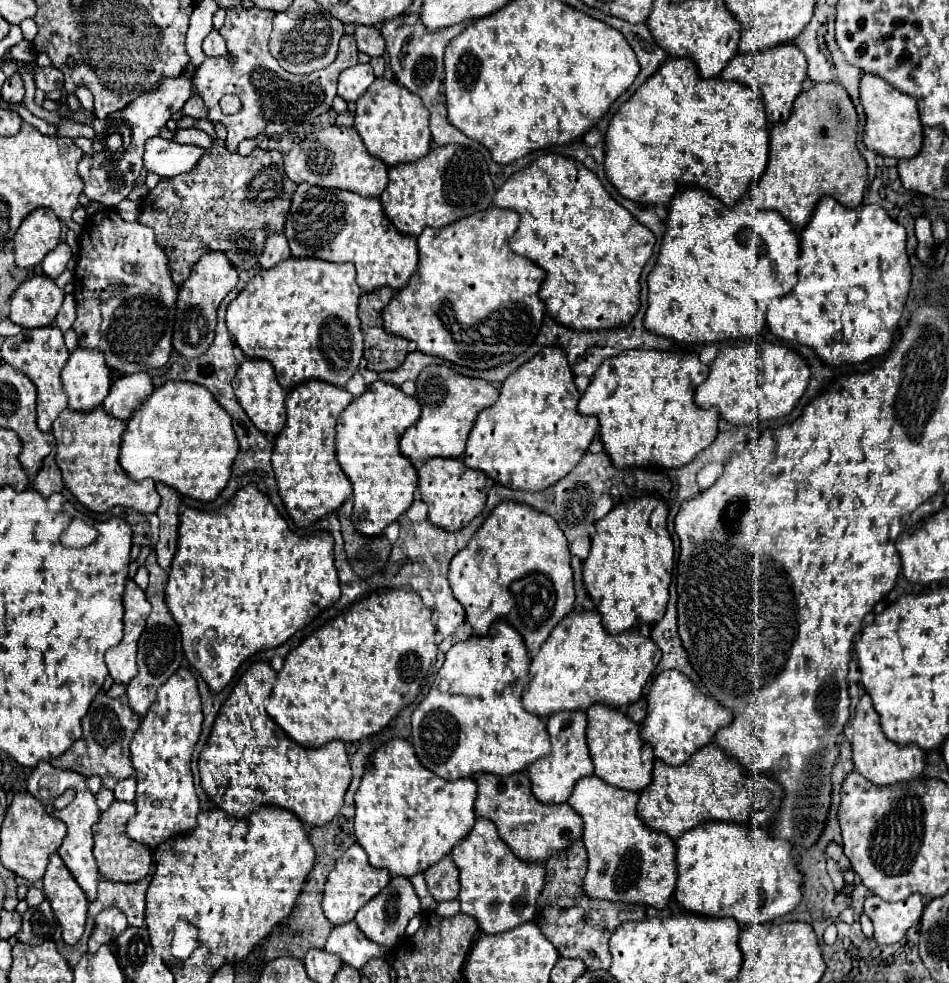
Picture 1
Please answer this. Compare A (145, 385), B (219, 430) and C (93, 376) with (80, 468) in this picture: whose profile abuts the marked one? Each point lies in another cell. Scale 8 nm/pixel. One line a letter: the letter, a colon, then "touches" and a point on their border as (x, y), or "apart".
A: touches (111, 415)
B: touches (123, 467)
C: touches (83, 412)

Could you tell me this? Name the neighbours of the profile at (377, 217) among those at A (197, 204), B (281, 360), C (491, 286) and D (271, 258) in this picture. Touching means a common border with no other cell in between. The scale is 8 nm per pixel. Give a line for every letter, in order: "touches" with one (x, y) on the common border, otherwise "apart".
A: touches (289, 207)
B: touches (335, 262)
C: touches (417, 265)
D: touches (288, 242)

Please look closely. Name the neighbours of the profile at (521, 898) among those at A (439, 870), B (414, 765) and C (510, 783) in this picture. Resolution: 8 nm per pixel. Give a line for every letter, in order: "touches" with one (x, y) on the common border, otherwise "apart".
A: touches (458, 873)
B: touches (465, 836)
C: touches (505, 842)

